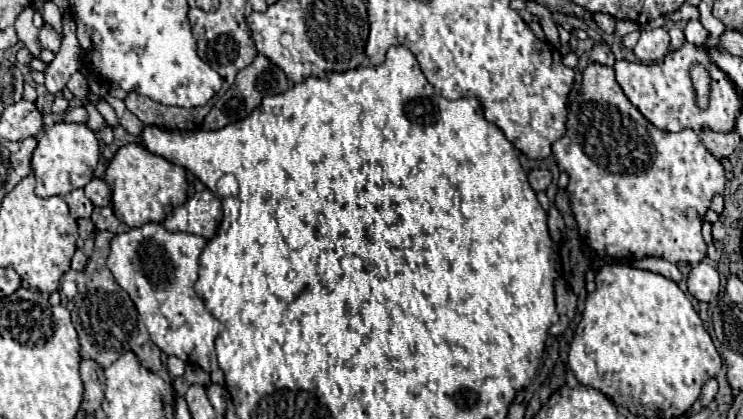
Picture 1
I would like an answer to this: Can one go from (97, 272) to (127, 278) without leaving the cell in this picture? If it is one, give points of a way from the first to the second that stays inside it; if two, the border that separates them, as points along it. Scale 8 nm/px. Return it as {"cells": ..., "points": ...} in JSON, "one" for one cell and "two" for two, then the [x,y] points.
{"cells":"two","points":[[115,236],[111,242],[107,266],[116,278],[118,285],[125,292],[128,292],[128,295],[132,298],[139,316]]}

